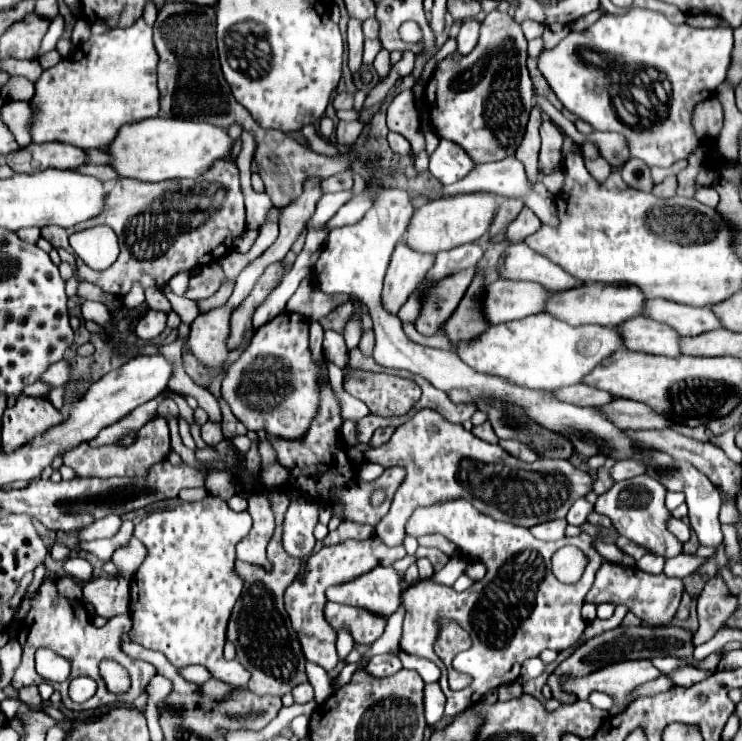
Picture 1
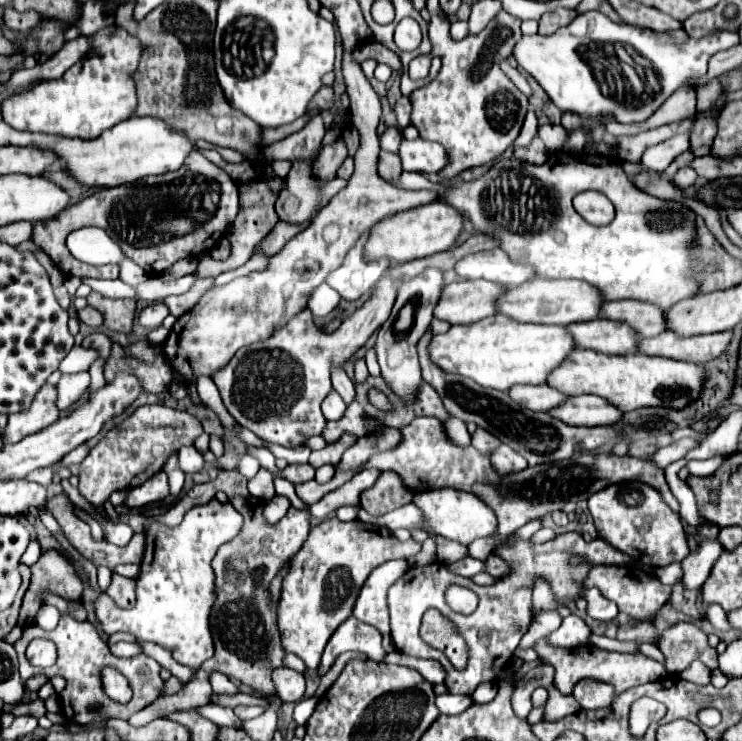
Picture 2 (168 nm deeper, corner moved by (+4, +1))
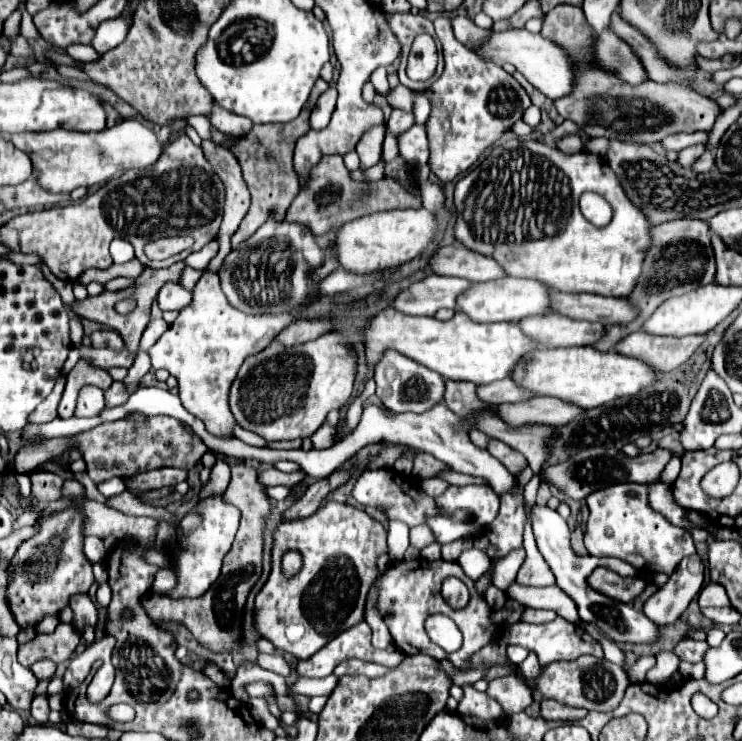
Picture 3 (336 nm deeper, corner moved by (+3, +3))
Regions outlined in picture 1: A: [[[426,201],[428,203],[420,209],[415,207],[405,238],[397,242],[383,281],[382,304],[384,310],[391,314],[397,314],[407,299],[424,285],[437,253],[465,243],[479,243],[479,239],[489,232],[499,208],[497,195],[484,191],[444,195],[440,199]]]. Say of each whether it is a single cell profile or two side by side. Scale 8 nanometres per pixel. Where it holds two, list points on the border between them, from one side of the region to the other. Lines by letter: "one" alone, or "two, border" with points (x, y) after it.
A: two, border (405, 238), (405, 242), (415, 250), (435, 254)

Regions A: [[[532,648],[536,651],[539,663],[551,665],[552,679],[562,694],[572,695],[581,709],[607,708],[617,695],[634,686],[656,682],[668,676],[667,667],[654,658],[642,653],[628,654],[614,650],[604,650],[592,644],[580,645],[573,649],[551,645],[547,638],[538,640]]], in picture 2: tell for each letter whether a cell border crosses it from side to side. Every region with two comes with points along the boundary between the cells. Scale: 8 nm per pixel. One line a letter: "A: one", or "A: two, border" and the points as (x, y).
A: two, border (571, 694), (571, 689), (583, 677), (593, 677), (609, 684), (616, 695)

